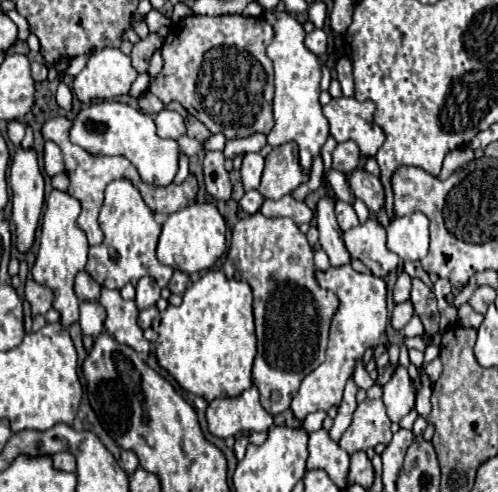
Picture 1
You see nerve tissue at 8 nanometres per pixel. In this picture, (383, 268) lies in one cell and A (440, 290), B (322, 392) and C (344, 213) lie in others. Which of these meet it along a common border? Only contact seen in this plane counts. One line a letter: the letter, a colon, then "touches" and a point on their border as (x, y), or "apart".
A: apart
B: touches (377, 276)
C: touches (351, 228)

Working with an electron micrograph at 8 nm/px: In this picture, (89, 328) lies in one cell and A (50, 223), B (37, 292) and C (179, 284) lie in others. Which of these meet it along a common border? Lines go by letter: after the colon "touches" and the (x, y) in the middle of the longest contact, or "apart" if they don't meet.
A: touches (78, 311)
B: apart
C: apart

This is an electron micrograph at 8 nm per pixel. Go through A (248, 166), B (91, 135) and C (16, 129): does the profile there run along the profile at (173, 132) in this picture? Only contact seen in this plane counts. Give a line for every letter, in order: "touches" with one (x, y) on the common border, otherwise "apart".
A: apart
B: touches (158, 134)
C: apart

